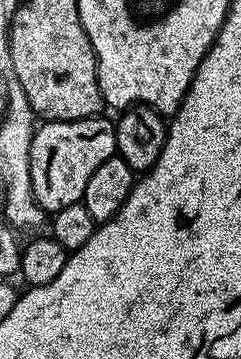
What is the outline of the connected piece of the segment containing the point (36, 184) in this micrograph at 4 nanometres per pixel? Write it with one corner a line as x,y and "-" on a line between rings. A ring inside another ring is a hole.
97,116
50,122
35,127
30,144
30,184
37,204
45,212
55,212
81,201
86,183
98,169
98,164
110,160
116,154
116,123
110,117

